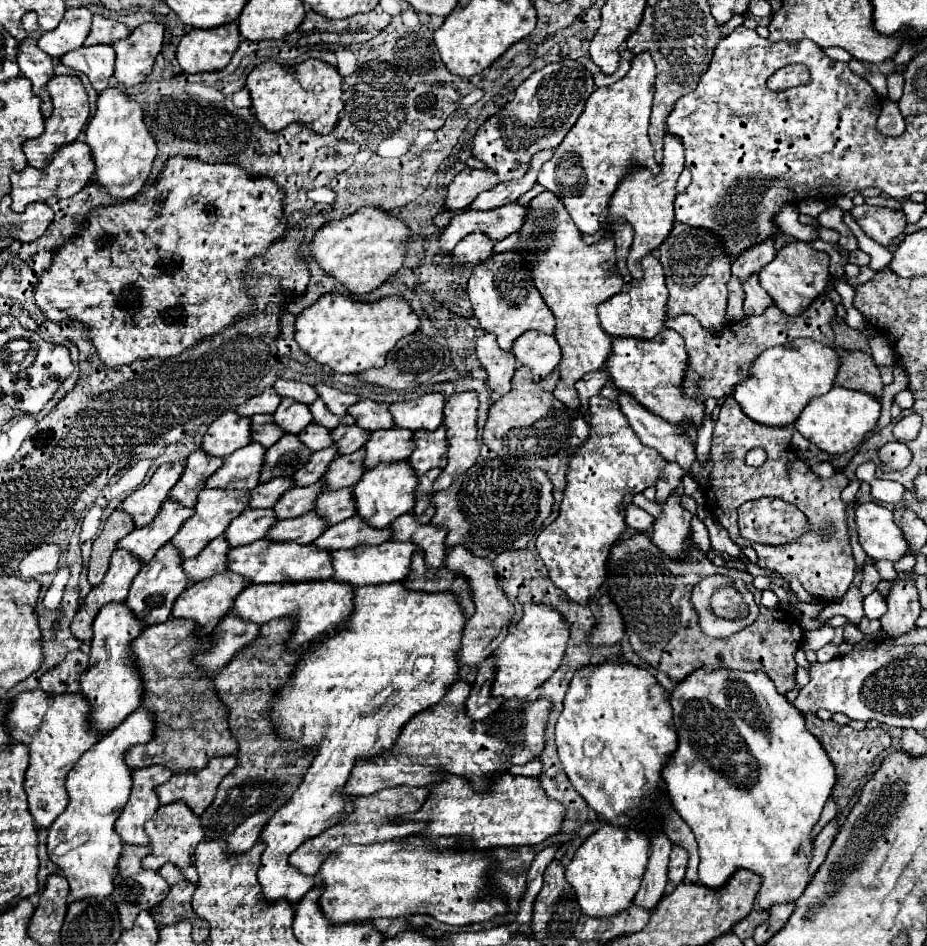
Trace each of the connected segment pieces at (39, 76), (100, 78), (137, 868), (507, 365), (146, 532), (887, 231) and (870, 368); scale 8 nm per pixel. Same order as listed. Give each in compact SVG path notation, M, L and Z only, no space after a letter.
M26 13L22 17L22 25L28 31L28 37L18 45L18 65L22 75L32 81L32 93L42 99L42 115L50 117L52 101L46 85L54 77L52 57L48 57L42 49L38 49L38 39L44 31L38 25L36 13Z
M112 45L80 47L72 53L66 53L60 61L62 61L62 65L84 73L90 79L92 87L100 93L104 87L108 87L108 81L114 73L116 53L114 53Z
M124 845L124 853L122 853L120 865L118 865L120 873L114 877L114 891L112 891L112 897L118 905L118 913L120 913L120 921L122 921L124 929L132 929L132 925L134 925L140 911L144 911L144 909L150 911L152 907L160 905L160 901L164 901L164 897L168 895L168 883L158 873L146 871L140 865L140 861L150 853L152 853L150 847Z
M484 333L476 341L476 353L482 367L488 371L488 381L494 393L506 395L512 389L512 377L518 367L512 351L502 351L496 343L496 335Z
M168 499L164 501L160 513L150 525L134 529L118 543L118 547L134 553L136 557L142 559L142 563L148 563L152 555L156 555L156 551L180 531L180 527L188 517L192 517L192 513L194 507L184 507L178 501Z
M860 205L852 207L850 215L872 241L884 247L888 247L898 235L902 235L906 227L906 215L902 211L892 211L884 207Z
M840 351L840 371L834 381L838 387L846 387L852 391L870 393L876 399L882 399L882 379L880 371L874 365L872 357L862 351Z

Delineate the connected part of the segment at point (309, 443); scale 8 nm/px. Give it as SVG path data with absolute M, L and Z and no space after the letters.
M310 423L308 427L304 427L304 431L300 431L298 437L312 451L320 451L320 449L326 449L326 447L334 445L330 429L324 429L324 427L316 425L316 423Z

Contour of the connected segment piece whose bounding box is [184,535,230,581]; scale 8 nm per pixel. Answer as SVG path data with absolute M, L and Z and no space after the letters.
M220 535L214 541L210 541L204 551L198 557L184 561L184 573L192 581L200 581L206 577L212 577L216 573L226 571L226 557L228 557L230 545L226 543L226 537Z

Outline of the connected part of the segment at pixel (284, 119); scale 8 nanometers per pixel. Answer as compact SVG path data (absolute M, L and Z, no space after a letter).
M308 59L292 67L266 61L248 75L246 87L250 89L256 119L268 131L282 131L290 123L312 123L312 131L328 135L336 127L344 107L340 73L320 59Z

